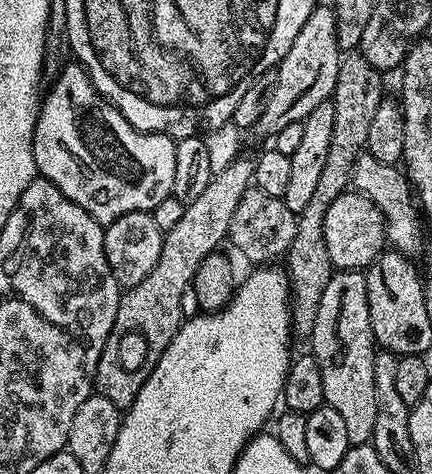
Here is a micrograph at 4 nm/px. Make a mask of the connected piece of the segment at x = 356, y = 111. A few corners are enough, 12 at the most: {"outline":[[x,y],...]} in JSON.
{"outline":[[358,50],[340,57],[334,138],[286,253],[292,330],[311,337],[333,274],[326,210],[386,98]]}

